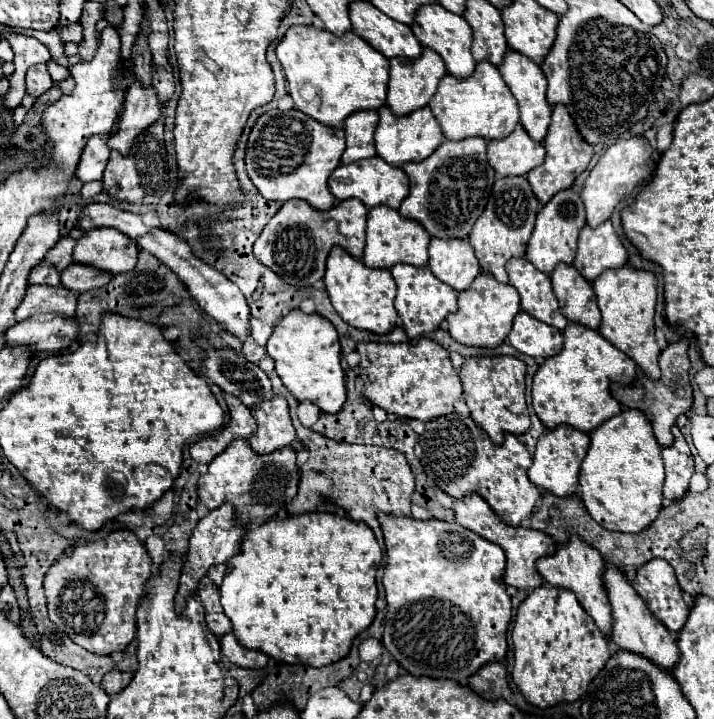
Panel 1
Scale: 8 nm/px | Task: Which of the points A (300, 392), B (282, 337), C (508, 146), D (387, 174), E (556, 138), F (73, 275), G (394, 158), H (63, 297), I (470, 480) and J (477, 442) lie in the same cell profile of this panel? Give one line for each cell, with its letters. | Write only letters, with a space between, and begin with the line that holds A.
A B
C
D
E
F
G
H
I J

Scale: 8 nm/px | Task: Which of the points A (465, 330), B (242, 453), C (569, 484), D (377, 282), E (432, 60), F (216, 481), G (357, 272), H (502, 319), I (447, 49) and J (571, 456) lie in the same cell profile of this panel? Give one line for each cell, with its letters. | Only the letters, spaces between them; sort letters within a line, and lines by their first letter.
A H
B F
C J
D G
E
I

